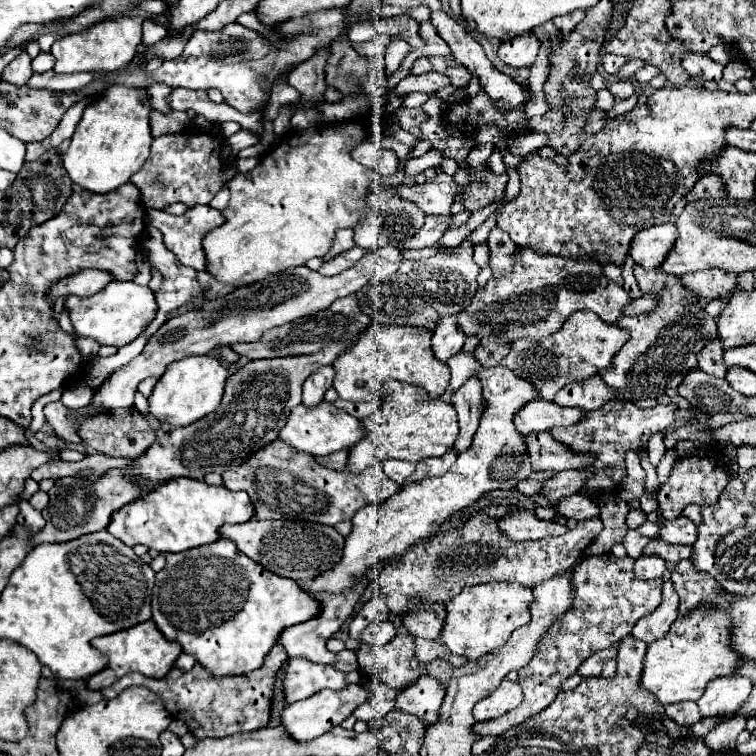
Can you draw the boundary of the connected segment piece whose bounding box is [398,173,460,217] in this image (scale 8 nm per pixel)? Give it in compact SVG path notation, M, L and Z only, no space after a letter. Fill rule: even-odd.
M438 173L434 181L426 181L422 185L414 187L400 185L398 193L402 193L404 199L414 201L426 215L450 217L452 215L450 207L460 193L460 185L446 173Z

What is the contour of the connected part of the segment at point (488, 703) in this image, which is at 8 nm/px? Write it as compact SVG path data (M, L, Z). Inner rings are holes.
M504 679L492 695L480 699L474 705L474 717L476 717L476 721L490 721L494 717L500 717L500 715L512 711L520 703L522 703L520 685L516 681Z

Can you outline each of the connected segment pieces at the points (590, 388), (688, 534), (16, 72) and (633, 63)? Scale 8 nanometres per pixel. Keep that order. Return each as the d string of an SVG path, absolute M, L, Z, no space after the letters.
M598 375L586 379L586 383L574 383L574 385L566 385L562 387L554 401L558 405L566 405L566 407L580 407L584 411L588 409L598 409L602 407L602 403L616 399L618 395L614 395L614 391L610 391L610 387L606 387L602 383L602 379L598 379Z
M680 515L678 519L664 523L660 537L672 545L694 545L694 539L698 539L698 531L690 519Z
M22 51L2 71L2 79L16 85L26 85L26 79L30 79L30 75L32 75L32 57L26 51Z
M631 59L620 71L615 74L617 80L630 79L638 69L642 68L646 63L639 59Z

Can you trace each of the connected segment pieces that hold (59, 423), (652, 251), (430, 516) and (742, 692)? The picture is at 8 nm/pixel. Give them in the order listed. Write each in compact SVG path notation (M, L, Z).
M60 401L48 403L48 405L44 407L46 421L52 425L54 433L60 435L60 437L64 437L64 439L68 439L70 443L80 443L80 437L78 437L78 433L76 433L76 425L74 425L74 421L68 423L66 413L68 413L68 409L66 409Z
M664 223L658 227L642 229L638 235L634 235L630 243L630 257L642 265L646 271L656 269L670 247L674 245L674 239L678 237L674 223Z
M470 353L454 355L448 367L451 374L450 391L457 391L470 377L476 377L484 389L486 409L474 435L472 447L458 455L458 461L444 477L426 477L418 483L408 483L384 503L362 507L362 511L358 511L352 519L352 533L346 537L340 563L314 577L312 585L306 587L310 595L320 591L336 595L350 591L378 559L390 561L406 553L414 543L438 533L440 525L450 515L480 499L482 493L494 489L514 489L518 481L530 477L532 467L526 459L524 439L514 429L512 419L518 409L522 409L528 401L536 397L534 387L530 387L530 383L522 379L516 379L516 375L510 373L506 367L482 367Z
M742 675L716 677L706 685L704 695L698 699L700 713L710 715L734 715L752 691L752 681Z

